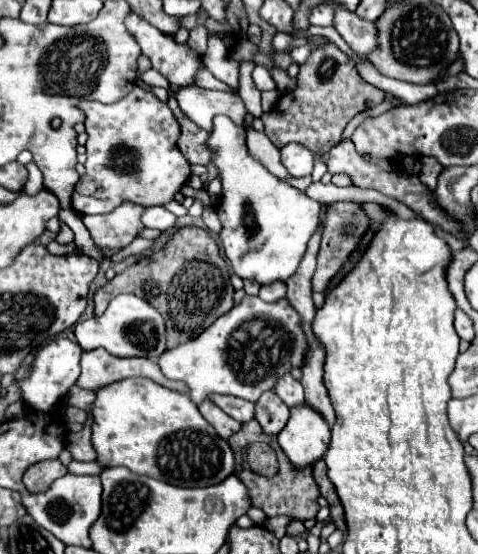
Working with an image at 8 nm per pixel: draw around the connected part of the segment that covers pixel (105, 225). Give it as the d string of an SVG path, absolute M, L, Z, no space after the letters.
M127 202L109 214L83 216L83 222L97 246L117 250L129 246L131 240L135 240L137 232L143 228L141 214L141 206Z

